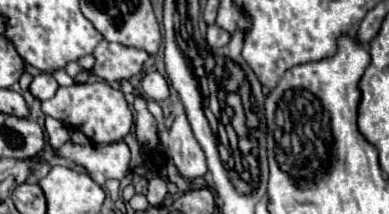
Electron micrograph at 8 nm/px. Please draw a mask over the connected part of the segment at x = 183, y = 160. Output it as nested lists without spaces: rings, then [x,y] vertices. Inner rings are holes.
[[[179,115],[173,121],[173,125],[165,137],[165,147],[183,177],[195,179],[195,177],[203,177],[207,173],[205,153],[203,153],[201,145],[197,143],[185,115]]]

